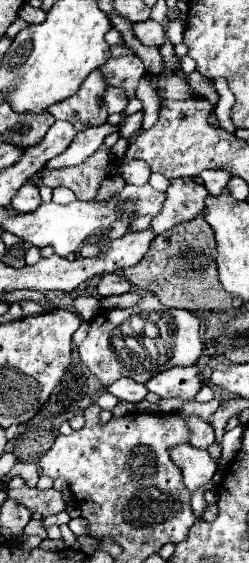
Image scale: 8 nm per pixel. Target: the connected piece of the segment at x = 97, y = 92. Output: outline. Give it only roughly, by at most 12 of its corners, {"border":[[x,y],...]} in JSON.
{"border":[[93,70],[75,92],[49,108],[81,132],[105,122],[105,80]]}

